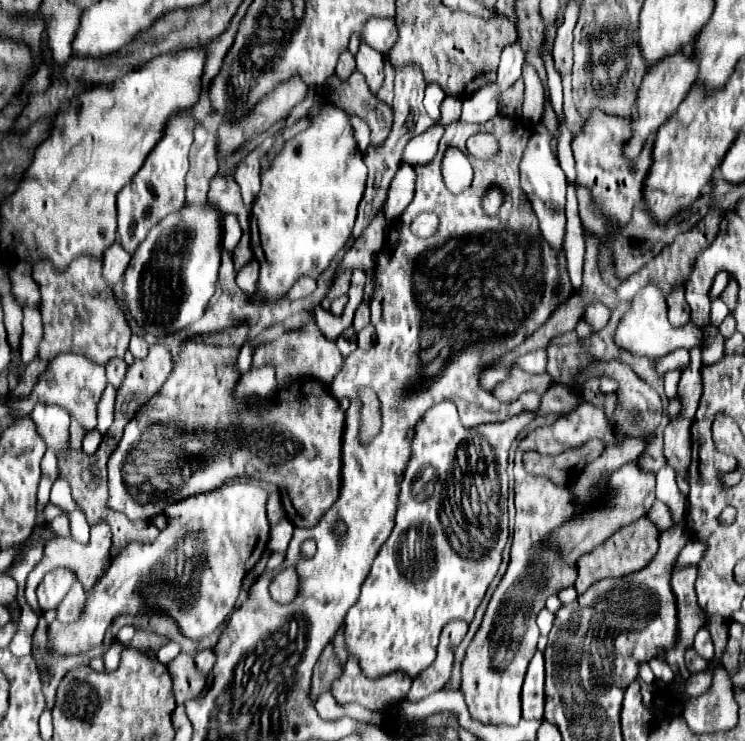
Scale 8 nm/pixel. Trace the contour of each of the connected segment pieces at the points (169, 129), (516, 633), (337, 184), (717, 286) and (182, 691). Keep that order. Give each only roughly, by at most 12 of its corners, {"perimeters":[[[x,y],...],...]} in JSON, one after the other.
{"perimeters":[[[168,117],[162,139],[118,193],[128,253],[184,207],[196,125]],[[516,479],[508,569],[466,649],[460,691],[484,725],[518,725],[536,615],[574,583],[542,549],[584,505]],[[324,104],[262,173],[252,305],[316,279],[352,233],[366,165]],[[720,271],[709,292],[711,301],[720,297],[729,281],[729,274]],[[180,653],[168,671],[176,703],[198,697],[208,677]]]}

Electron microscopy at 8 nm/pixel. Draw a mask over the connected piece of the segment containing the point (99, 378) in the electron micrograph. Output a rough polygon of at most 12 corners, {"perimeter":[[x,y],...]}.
{"perimeter":[[60,353],[30,397],[10,399],[17,419],[38,401],[68,409],[84,429],[96,427],[106,387],[104,367]]}

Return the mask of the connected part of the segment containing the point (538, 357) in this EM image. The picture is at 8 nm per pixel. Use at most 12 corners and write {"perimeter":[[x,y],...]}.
{"perimeter":[[546,349],[518,357],[518,367],[528,373],[544,373]]}

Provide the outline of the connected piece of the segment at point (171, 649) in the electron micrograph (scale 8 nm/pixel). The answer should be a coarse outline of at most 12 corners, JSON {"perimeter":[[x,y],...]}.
{"perimeter":[[168,641],[164,645],[164,665],[180,653],[180,643]]}

